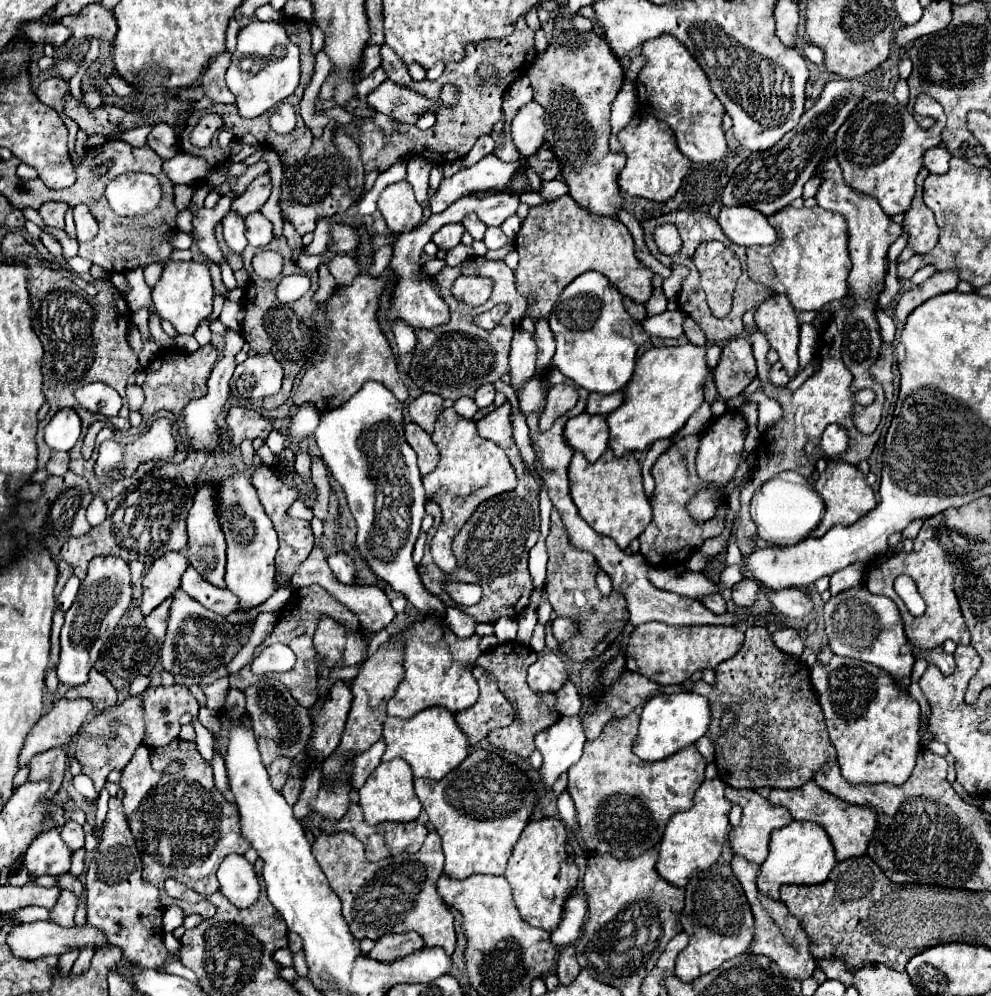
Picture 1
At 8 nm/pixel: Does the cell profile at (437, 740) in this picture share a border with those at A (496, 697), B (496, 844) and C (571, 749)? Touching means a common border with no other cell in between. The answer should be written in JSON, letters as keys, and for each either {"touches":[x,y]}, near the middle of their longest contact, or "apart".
{"A":{"touches":[462,730]},"B":{"touches":[447,774]},"C":"apart"}

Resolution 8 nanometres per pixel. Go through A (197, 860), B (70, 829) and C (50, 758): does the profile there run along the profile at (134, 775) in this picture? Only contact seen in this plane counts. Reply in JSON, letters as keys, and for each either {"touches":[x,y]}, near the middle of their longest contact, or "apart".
{"A":{"touches":[153,786]},"B":"apart","C":"apart"}

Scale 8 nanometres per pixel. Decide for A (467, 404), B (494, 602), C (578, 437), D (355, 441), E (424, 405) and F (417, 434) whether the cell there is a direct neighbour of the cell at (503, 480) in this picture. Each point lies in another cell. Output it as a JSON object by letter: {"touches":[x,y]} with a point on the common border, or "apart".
{"A":{"touches":[461,415]},"B":{"touches":[479,504]},"C":"apart","D":{"touches":[423,487]},"E":{"touches":[436,421]},"F":{"touches":[438,457]}}

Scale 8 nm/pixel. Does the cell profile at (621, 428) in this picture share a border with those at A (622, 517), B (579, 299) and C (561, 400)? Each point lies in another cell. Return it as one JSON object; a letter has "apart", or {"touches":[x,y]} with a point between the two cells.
{"A":{"touches":[620,455]},"B":{"touches":[633,373]},"C":"apart"}

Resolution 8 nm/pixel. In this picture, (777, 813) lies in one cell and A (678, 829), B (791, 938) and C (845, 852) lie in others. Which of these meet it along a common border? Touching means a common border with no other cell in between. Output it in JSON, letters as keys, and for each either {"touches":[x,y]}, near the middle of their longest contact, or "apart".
{"A":{"touches":[726,797]},"B":{"touches":[747,859]},"C":{"touches":[782,806]}}

